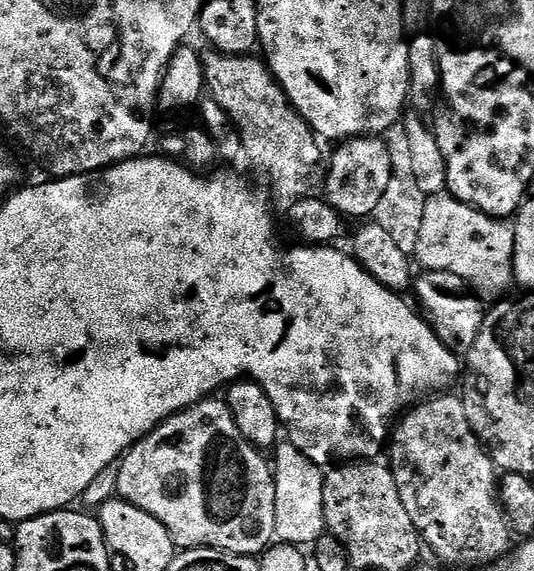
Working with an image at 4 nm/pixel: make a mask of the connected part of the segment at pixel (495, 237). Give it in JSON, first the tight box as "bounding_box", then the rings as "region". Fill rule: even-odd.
{"bounding_box":[414,193,512,301],"region":[[[441,193],[423,200],[414,232],[416,259],[425,272],[441,271],[453,280],[469,283],[477,299],[496,301],[510,287],[512,273],[512,227],[460,203],[452,195]]]}

